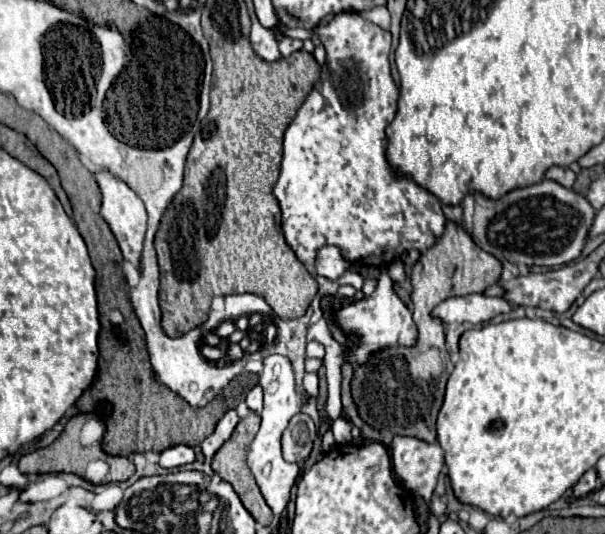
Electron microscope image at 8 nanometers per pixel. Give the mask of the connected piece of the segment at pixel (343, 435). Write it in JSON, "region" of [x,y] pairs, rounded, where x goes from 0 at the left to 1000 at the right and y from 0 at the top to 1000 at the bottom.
{"region":[[[560,779],[547,790],[547,805],[554,813],[554,824],[557,831],[577,831],[583,820],[580,820],[580,790],[570,783],[570,779]]]}

